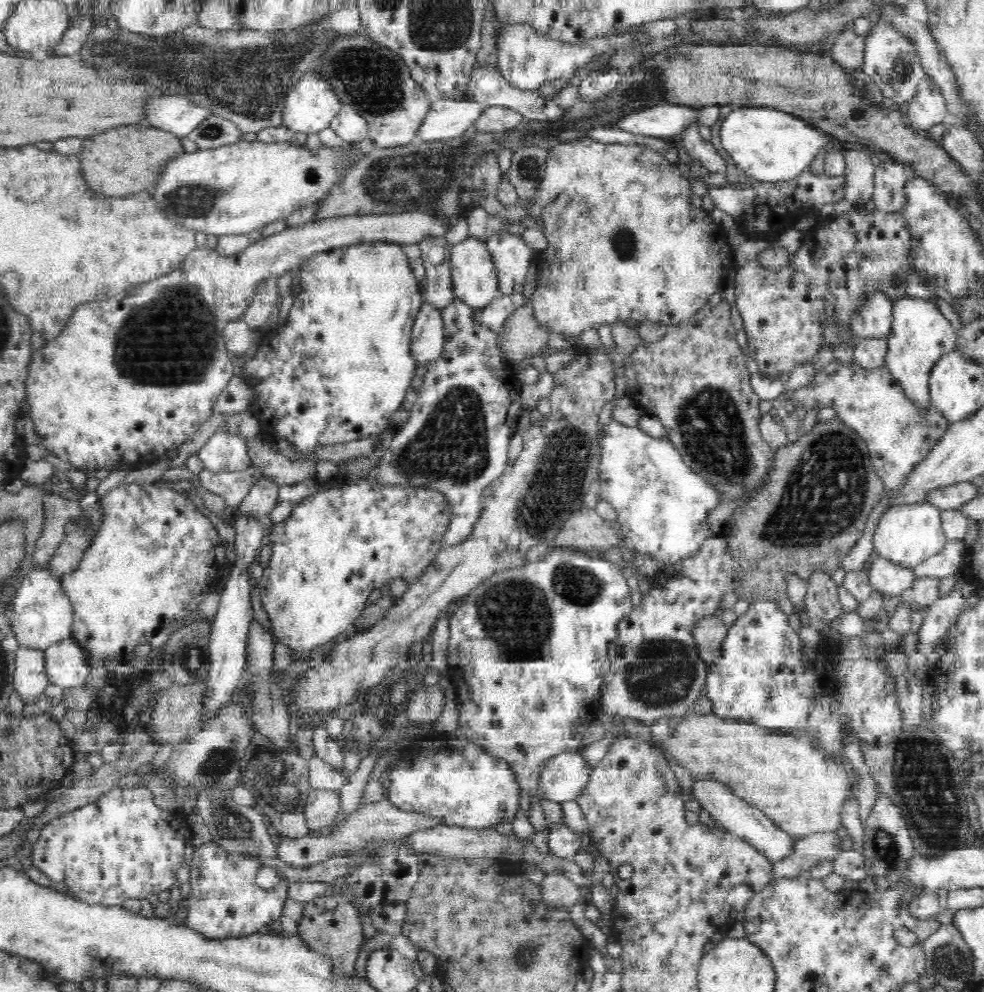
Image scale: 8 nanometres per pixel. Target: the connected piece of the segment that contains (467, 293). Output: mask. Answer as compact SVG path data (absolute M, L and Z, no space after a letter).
M470 236L462 242L451 246L451 255L448 257L448 263L451 268L450 278L454 299L458 299L472 308L481 309L488 306L492 300L498 298L500 294L497 289L496 269L489 256L490 253L486 243Z

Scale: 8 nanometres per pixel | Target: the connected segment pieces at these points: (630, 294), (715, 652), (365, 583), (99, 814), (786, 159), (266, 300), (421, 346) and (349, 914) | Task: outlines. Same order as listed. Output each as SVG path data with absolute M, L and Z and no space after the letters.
M586 136L560 140L554 146L550 146L546 163L546 170L543 173L542 181L534 196L520 197L518 204L532 216L538 224L541 224L538 232L546 237L546 248L541 252L546 259L542 262L542 272L535 273L533 280L533 294L529 298L530 307L534 311L534 322L538 327L546 330L547 334L557 334L564 342L570 338L585 339L586 335L592 334L600 326L611 325L612 323L626 323L635 321L638 323L648 320L657 322L667 327L670 324L678 324L679 321L690 318L708 302L710 295L721 289L720 280L724 276L724 268L732 264L732 247L727 241L727 232L717 225L711 215L703 208L699 209L692 204L692 182L684 176L676 164L668 162L664 156L666 149L658 149L652 144L638 144L637 141L600 141Z
M719 618L704 619L697 624L693 634L702 660L711 665L722 658L723 642L728 631L729 628Z
M374 474L330 492L307 494L295 504L290 518L268 532L265 541L271 542L273 551L260 582L255 584L270 621L269 630L278 644L292 650L294 667L304 662L312 663L310 654L316 646L352 627L361 610L371 601L368 595L374 588L388 583L392 576L403 576L409 582L420 576L443 546L439 534L446 529L447 520L442 495L434 494L434 491L378 486Z
M141 785L138 788L121 789L114 787L112 790L100 795L95 801L90 804L82 805L70 812L66 812L62 816L51 820L46 826L40 829L39 839L33 844L33 864L50 876L52 881L56 883L65 884L68 887L68 892L74 897L85 901L88 904L102 904L102 905L122 905L128 899L146 899L151 893L158 894L161 891L170 890L175 884L176 874L178 873L178 866L183 862L184 848L186 843L192 839L192 834L188 832L186 820L184 818L174 818L174 812L165 811L158 808L154 802L152 793Z
M734 107L723 120L720 140L736 166L763 184L798 177L824 144L824 137L804 121L768 107Z
M270 277L258 285L256 294L240 318L253 330L258 331L272 312L272 307L279 301L277 279Z
M422 295L422 304L418 308L413 324L411 352L417 364L424 364L442 356L445 343L445 324L441 313L442 308L429 303Z
M338 893L322 896L304 903L303 917L297 922L302 930L302 937L318 951L329 953L336 960L336 971L349 975L354 972L354 964L362 944L364 944L364 928L356 907L343 900Z

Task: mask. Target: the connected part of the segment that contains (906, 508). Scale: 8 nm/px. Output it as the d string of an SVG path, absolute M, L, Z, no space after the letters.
M906 500L894 501L888 509L884 509L874 530L873 550L880 556L904 564L916 566L918 562L940 552L947 538L941 527L941 511L931 504Z

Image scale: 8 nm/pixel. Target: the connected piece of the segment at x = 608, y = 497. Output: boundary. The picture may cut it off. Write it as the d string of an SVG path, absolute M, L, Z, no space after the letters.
M614 417L606 426L599 428L599 432L602 460L597 492L602 500L608 501L616 509L616 521L624 532L625 546L664 564L690 556L702 544L702 540L713 533L707 525L707 515L720 503L718 494L710 490L710 486L706 486L698 474L684 466L680 454L669 441L653 438L640 427L618 423Z

